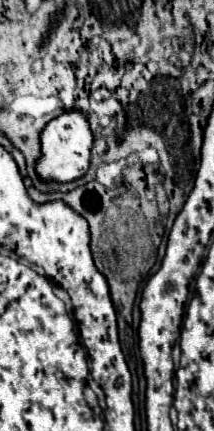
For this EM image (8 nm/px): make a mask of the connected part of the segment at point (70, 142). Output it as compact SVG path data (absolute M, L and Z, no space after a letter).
M65 112L59 118L51 120L43 132L41 132L41 148L43 156L37 162L37 172L43 180L55 180L55 182L71 182L75 178L81 178L89 168L89 150L91 150L91 130L87 116L81 112Z

